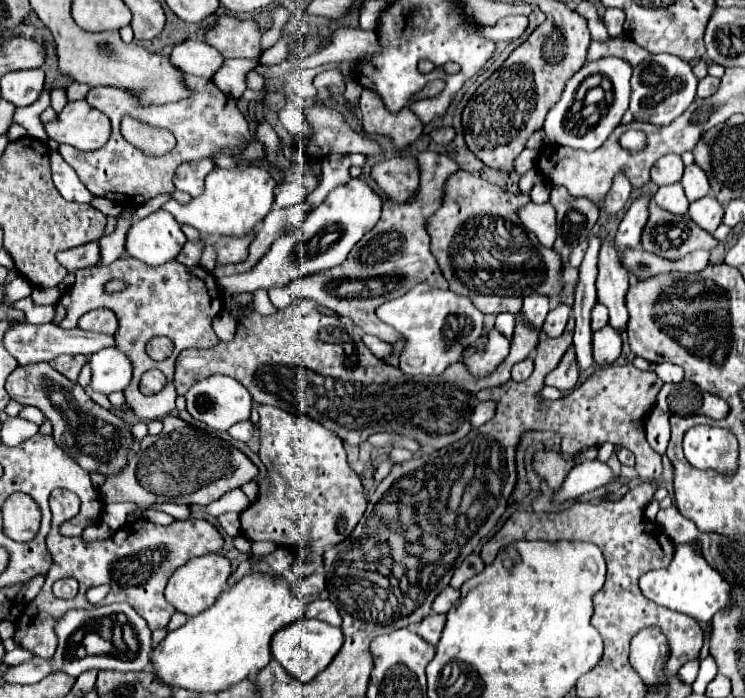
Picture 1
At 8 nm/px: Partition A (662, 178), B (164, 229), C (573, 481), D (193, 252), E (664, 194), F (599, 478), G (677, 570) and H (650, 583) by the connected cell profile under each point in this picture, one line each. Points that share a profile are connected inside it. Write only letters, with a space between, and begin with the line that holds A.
A
B
C F
D
E
G H

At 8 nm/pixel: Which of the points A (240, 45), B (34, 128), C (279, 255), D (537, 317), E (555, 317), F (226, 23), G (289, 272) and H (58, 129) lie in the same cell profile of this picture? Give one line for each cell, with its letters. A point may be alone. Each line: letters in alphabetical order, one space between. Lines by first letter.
A F
B
C G
D
E
H

